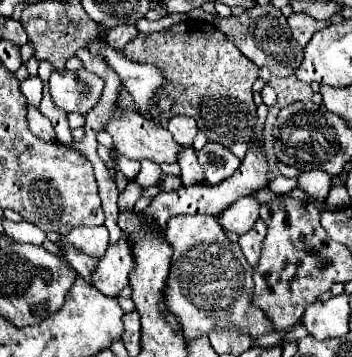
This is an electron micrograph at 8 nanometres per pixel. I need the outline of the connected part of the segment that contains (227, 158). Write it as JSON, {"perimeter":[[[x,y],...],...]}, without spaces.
{"perimeter":[[[208,143],[204,149],[200,149],[198,163],[204,169],[202,183],[208,183],[208,185],[216,185],[228,179],[240,167],[240,159],[234,157],[230,149],[220,147],[218,143]]]}

